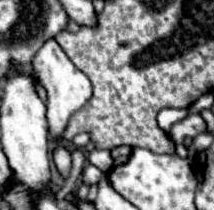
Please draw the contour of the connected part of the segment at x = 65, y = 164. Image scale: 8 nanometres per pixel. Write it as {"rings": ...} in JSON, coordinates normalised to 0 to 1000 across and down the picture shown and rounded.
{"rings":[[[276,695],[257,714],[257,781],[266,781],[266,800],[294,838],[322,838],[322,819],[332,819],[332,733],[294,695]]]}

